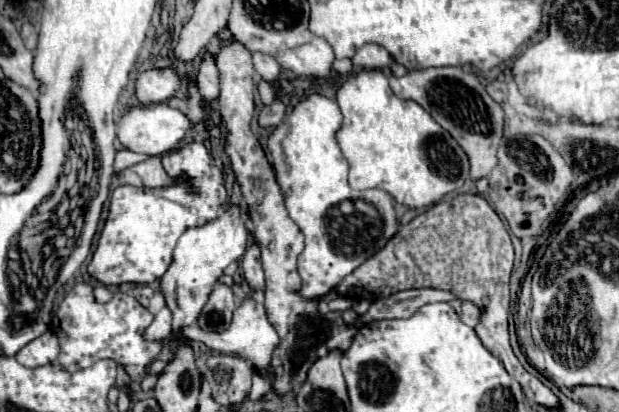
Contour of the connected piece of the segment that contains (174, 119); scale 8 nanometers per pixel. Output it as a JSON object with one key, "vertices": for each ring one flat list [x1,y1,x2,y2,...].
{"vertices":[[154,103,154,105,146,105,146,107,132,107,118,121,118,139,120,139,122,147,126,147,130,151,144,153,144,155,164,155,172,149,180,149,180,145,190,129,192,129,192,123,182,111,172,109,166,103]]}

